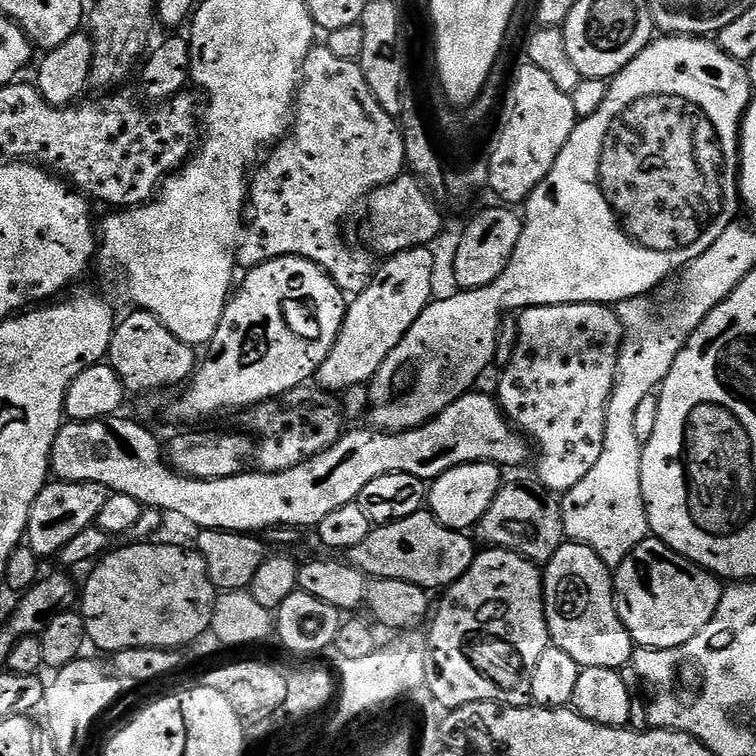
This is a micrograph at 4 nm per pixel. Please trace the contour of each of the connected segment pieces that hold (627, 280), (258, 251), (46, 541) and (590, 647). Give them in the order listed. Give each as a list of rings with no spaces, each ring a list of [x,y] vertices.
[[[671,34],[661,35],[653,39],[632,59],[625,68],[612,77],[606,102],[594,110],[594,114],[583,117],[577,123],[574,134],[570,134],[570,142],[562,146],[562,154],[554,162],[550,174],[533,190],[528,196],[522,208],[522,219],[524,229],[522,238],[518,238],[518,246],[514,246],[514,254],[506,266],[503,274],[490,286],[481,288],[469,288],[467,290],[453,291],[453,296],[444,296],[433,299],[431,304],[422,310],[418,322],[410,326],[406,338],[390,350],[386,362],[372,377],[367,385],[368,403],[370,405],[371,423],[377,429],[386,432],[405,432],[411,428],[417,428],[432,420],[446,406],[450,406],[458,397],[464,395],[473,387],[472,384],[488,367],[493,367],[496,358],[496,339],[500,333],[500,323],[517,310],[525,308],[537,308],[547,304],[606,304],[615,306],[622,300],[629,300],[635,296],[647,297],[667,276],[679,273],[688,267],[689,264],[706,254],[718,238],[722,238],[722,230],[726,230],[737,219],[736,211],[739,213],[742,208],[740,198],[740,181],[738,169],[740,166],[740,126],[744,113],[748,111],[749,104],[753,103],[754,90],[750,86],[747,67],[741,61],[730,58],[721,50],[719,43],[711,39],[698,36],[673,36]]]
[[[314,46],[309,50],[296,90],[294,127],[268,157],[263,157],[264,168],[257,167],[250,176],[250,219],[234,253],[241,269],[262,266],[262,262],[283,256],[301,256],[320,267],[349,297],[370,286],[374,263],[362,249],[351,248],[344,241],[340,227],[360,199],[361,203],[375,188],[397,180],[405,171],[404,133],[387,111],[391,112],[374,98],[370,86],[366,86],[357,61],[338,58],[327,46]]]
[[[61,480],[45,484],[43,490],[34,498],[34,506],[30,506],[26,544],[34,550],[34,554],[41,558],[55,557],[82,530],[93,527],[102,510],[106,506],[109,495],[106,486],[94,482],[70,482]]]
[[[565,542],[550,558],[543,569],[544,613],[548,623],[548,635],[557,648],[566,650],[581,668],[623,669],[623,664],[632,656],[632,635],[620,621],[616,609],[613,573],[604,565],[604,560],[590,550],[590,546]]]

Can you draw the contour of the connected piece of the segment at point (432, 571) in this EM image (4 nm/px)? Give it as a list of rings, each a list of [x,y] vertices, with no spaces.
[[[421,510],[401,520],[373,527],[366,539],[352,548],[350,563],[368,578],[401,580],[425,590],[444,590],[466,574],[474,556],[471,546],[464,540],[456,540],[456,536],[453,529],[438,523],[431,511]]]

